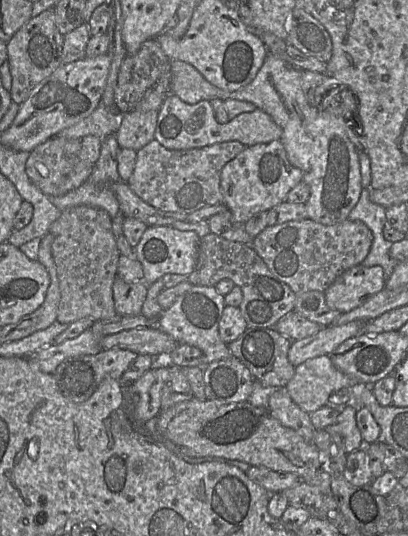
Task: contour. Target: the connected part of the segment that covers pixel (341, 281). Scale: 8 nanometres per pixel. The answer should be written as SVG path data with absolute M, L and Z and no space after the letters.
M356 265L336 278L325 291L327 305L347 313L358 308L385 288L385 274L381 266Z

